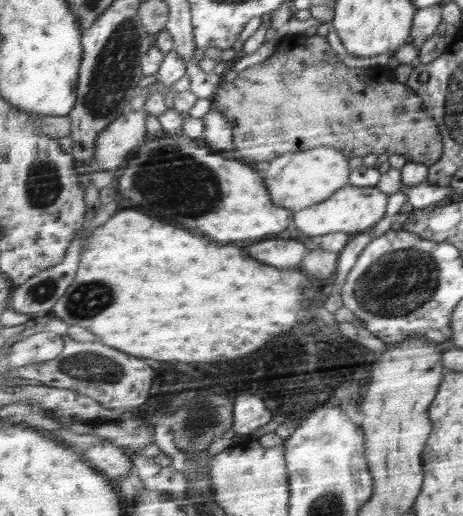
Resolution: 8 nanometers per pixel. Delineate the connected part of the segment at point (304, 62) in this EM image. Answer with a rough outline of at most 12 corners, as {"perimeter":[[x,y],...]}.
{"perimeter":[[307,36],[214,97],[252,168],[336,148],[432,166],[441,124],[390,67]]}

